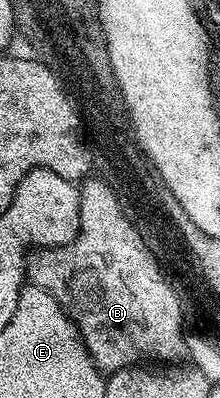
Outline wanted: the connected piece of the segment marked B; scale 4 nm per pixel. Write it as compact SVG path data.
M84 182L80 186L82 207L80 208L80 220L78 221L78 234L73 242L68 242L53 248L38 248L26 259L26 270L28 271L29 285L44 288L58 303L65 314L74 321L78 327L78 335L81 336L87 352L92 356L92 360L98 365L99 370L107 375L115 374L117 370L123 370L129 366L139 364L174 364L184 358L182 353L182 337L179 334L178 326L178 305L174 301L175 293L170 294L166 289L166 284L158 276L158 271L154 269L154 262L151 262L150 255L143 249L142 242L139 242L138 234L130 228L129 222L122 218L121 210L118 210L117 202L111 198L109 190L101 186L98 182Z

